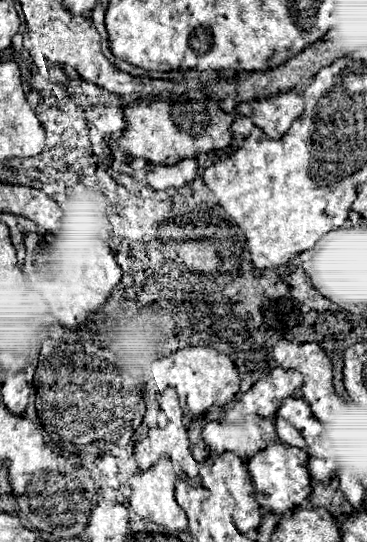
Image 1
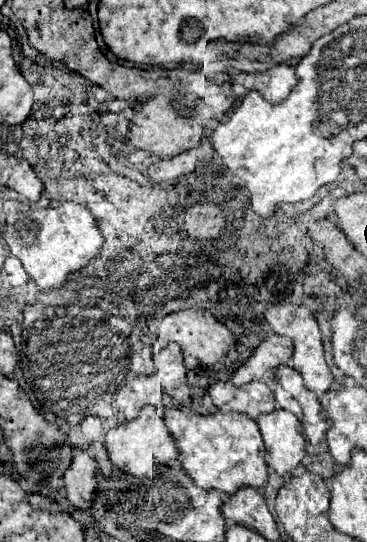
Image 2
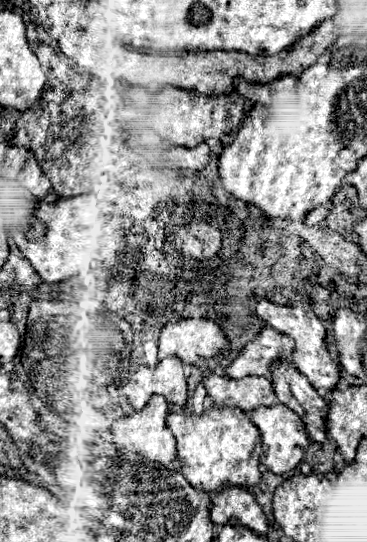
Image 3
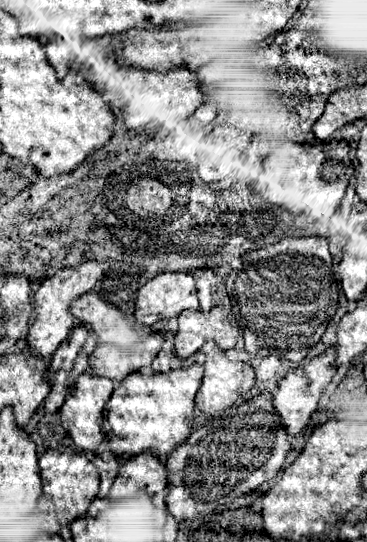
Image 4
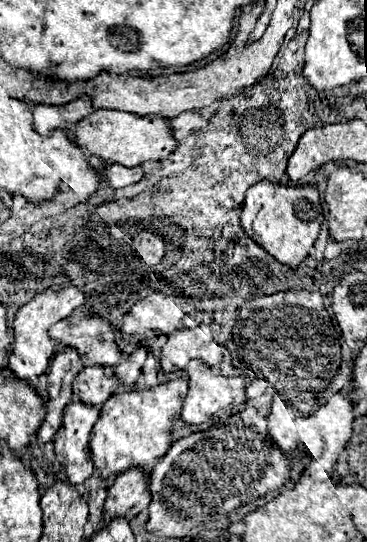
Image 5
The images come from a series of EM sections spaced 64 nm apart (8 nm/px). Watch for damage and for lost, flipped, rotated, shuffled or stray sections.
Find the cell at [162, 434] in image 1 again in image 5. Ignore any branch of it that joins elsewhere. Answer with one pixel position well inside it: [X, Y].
[200, 343]

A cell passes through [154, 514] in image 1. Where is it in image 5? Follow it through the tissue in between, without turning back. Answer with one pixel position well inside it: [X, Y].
[211, 393]

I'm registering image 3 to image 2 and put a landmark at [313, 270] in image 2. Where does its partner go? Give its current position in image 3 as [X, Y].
[320, 285]

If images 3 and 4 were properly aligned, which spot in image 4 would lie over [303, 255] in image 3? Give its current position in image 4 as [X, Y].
[46, 225]

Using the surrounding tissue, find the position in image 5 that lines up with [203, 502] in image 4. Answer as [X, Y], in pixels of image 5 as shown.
[181, 522]

